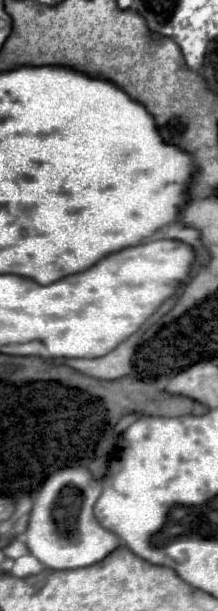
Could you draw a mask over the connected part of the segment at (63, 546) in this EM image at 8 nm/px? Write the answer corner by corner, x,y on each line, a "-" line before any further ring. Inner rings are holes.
65,467
45,479
45,487
41,487
39,497
33,503
29,527
25,531
25,545
29,551
49,569
79,569
105,559
117,545
119,539
107,531
93,515
93,505
99,499
103,483
91,475
87,467

